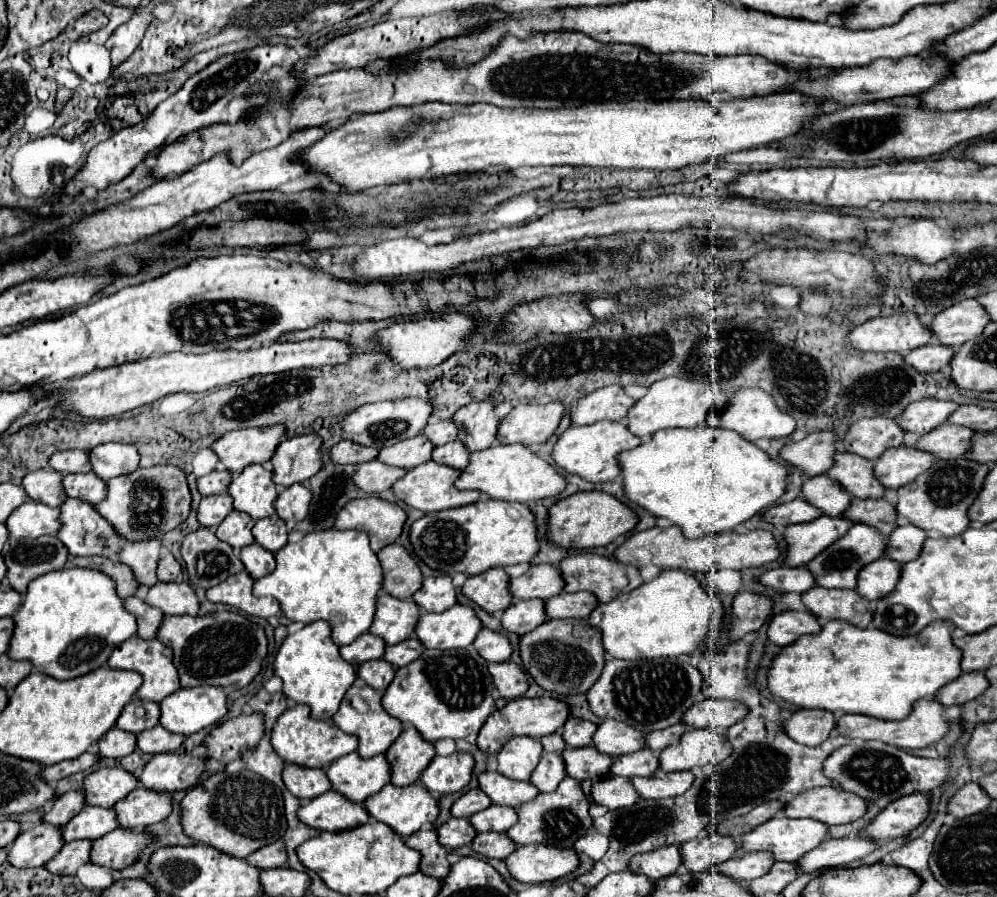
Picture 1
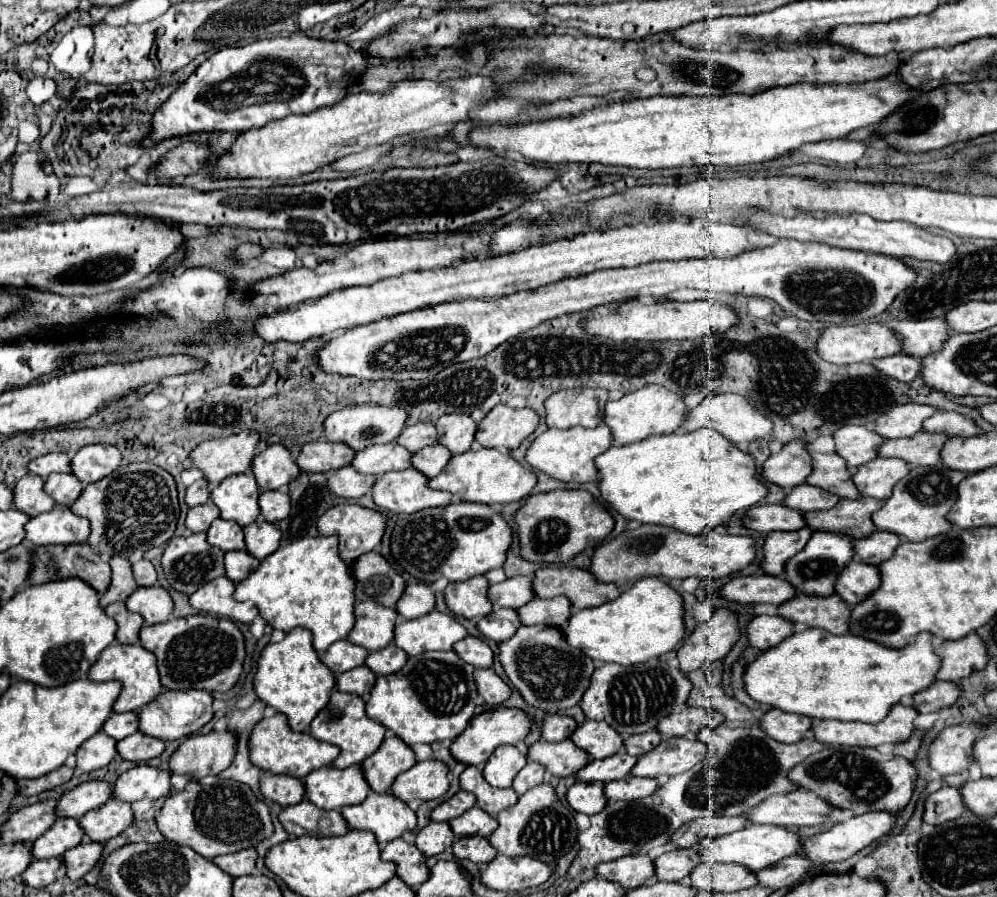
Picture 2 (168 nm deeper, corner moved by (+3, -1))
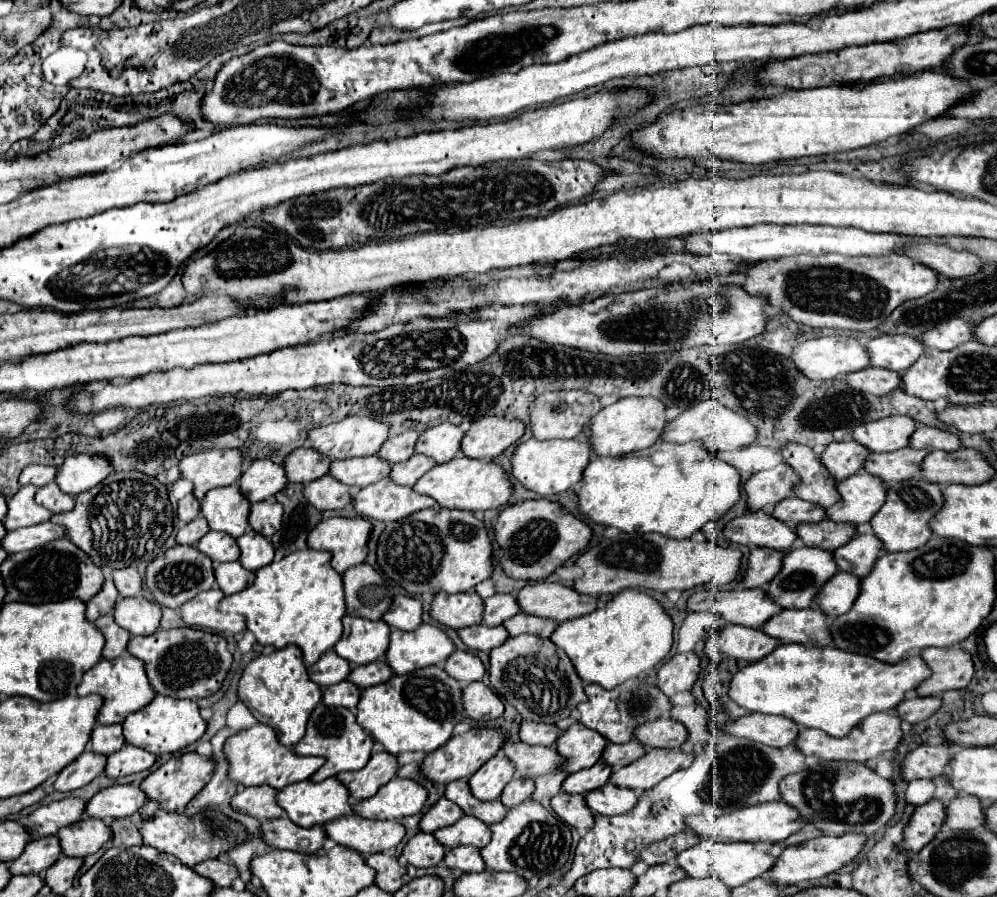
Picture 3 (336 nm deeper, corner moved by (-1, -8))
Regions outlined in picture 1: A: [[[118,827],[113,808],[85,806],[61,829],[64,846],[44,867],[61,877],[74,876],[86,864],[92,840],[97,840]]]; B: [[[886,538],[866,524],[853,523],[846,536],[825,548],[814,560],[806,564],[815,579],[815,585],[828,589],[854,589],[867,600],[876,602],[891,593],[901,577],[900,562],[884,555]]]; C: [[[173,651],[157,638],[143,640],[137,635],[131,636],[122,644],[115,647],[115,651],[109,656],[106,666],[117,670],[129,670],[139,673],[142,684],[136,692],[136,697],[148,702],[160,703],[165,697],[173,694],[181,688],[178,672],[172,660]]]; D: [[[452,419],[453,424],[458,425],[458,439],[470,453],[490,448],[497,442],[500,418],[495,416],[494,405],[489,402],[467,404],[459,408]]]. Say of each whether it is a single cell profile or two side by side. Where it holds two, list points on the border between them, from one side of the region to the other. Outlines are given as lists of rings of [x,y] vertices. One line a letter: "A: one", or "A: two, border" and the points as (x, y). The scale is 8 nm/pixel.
A: two, border (91, 841), (89, 839), (74, 839), (64, 843)
B: two, border (883, 554), (881, 557), (867, 563), (858, 572), (854, 589)
C: one
D: one

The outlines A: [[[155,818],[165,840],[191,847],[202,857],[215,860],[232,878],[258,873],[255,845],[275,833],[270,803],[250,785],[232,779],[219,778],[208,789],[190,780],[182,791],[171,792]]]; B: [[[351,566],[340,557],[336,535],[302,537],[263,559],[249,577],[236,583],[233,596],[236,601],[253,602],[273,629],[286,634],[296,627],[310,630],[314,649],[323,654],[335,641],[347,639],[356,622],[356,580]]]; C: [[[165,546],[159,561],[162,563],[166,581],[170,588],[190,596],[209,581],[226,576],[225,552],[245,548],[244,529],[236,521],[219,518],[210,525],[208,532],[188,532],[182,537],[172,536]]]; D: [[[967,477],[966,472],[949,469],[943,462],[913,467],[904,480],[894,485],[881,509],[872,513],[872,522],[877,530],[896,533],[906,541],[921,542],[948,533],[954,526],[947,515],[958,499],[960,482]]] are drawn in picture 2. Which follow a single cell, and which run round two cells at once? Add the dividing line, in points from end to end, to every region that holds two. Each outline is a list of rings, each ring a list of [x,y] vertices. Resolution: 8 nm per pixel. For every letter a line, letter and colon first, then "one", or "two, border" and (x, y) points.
A: two, border (254, 846), (250, 845), (238, 852), (220, 854), (215, 859)
B: one
C: two, border (207, 532), (206, 539), (211, 544), (225, 551)
D: one

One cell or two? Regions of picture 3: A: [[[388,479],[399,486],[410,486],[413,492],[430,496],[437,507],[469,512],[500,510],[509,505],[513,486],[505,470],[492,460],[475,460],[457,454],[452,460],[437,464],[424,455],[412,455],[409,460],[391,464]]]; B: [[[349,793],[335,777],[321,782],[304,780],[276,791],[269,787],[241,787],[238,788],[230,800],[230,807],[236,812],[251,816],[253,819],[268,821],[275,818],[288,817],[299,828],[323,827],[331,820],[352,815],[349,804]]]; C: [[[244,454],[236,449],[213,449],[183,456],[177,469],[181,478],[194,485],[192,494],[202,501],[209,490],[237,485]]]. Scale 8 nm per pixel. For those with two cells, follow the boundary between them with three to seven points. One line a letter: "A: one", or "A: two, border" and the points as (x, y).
A: two, border (437, 464), (428, 469), (411, 487)
B: two, border (277, 791), (273, 797), (285, 816)
C: one

